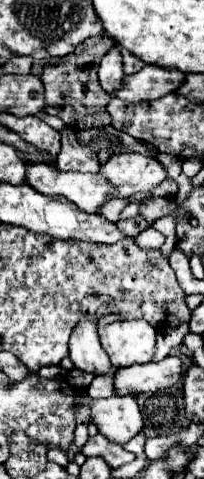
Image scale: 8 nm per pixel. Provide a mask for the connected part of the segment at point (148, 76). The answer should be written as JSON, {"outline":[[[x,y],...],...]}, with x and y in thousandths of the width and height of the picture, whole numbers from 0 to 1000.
{"outline":[[[706,136],[676,152],[608,161],[608,186],[569,203],[618,211],[745,211],[863,190],[902,173],[902,152],[765,136]]]}

